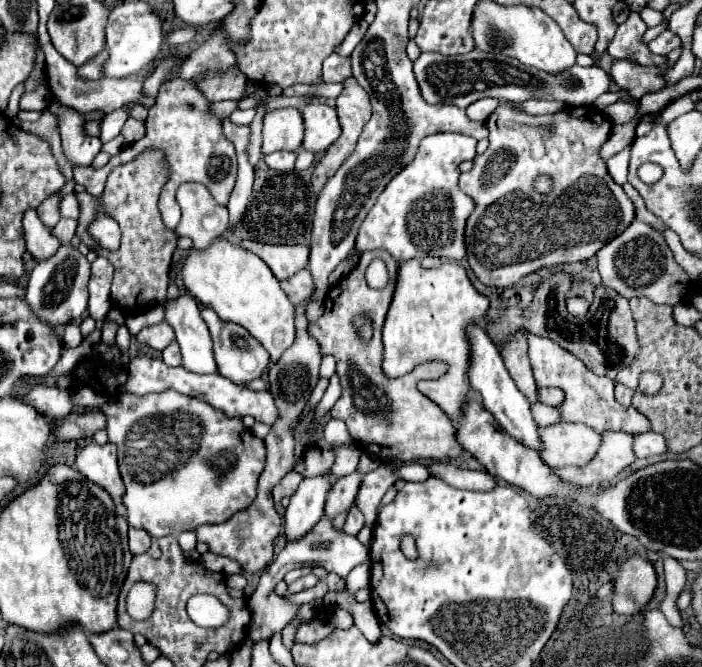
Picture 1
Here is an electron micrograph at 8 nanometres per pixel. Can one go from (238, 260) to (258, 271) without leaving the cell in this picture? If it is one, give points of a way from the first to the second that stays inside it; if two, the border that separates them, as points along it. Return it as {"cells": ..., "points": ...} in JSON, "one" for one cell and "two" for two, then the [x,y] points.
{"cells":"one","points":[[248,266]]}

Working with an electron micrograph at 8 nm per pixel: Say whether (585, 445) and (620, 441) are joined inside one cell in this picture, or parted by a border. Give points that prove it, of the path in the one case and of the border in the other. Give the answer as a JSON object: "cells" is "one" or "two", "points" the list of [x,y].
{"cells":"two","points":[[556,470],[564,469],[566,466],[571,465],[585,466],[588,464],[600,447],[601,433]]}

